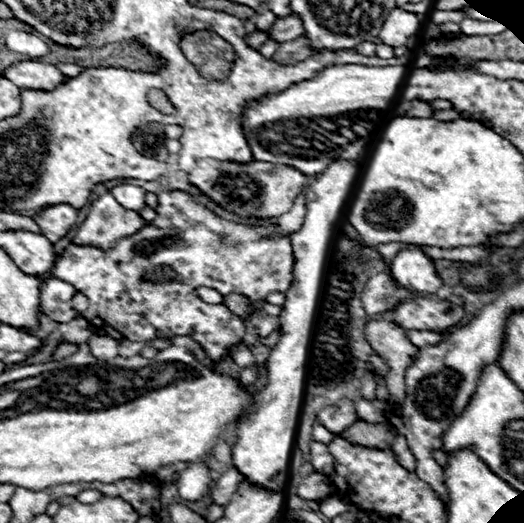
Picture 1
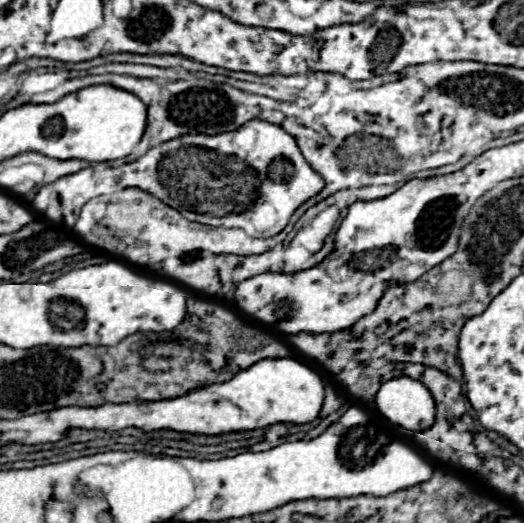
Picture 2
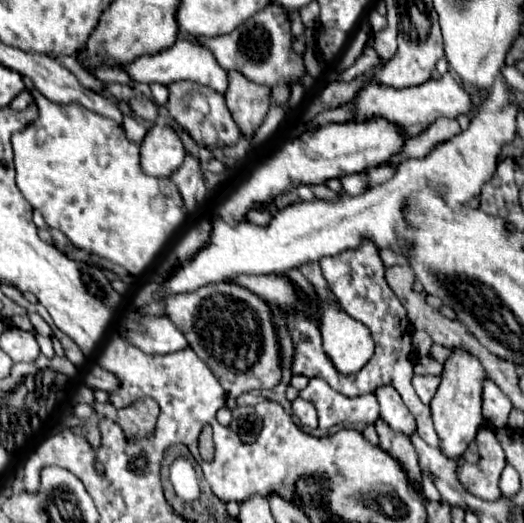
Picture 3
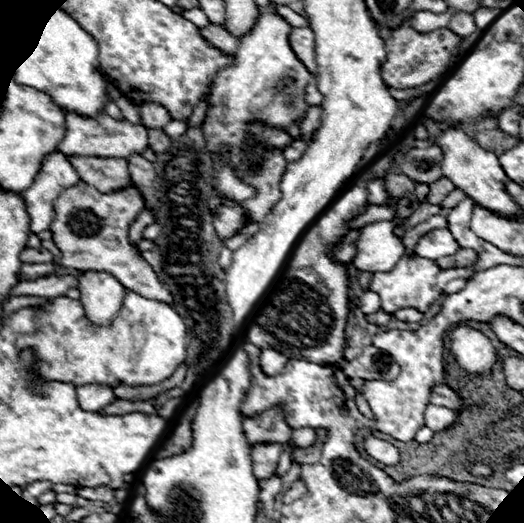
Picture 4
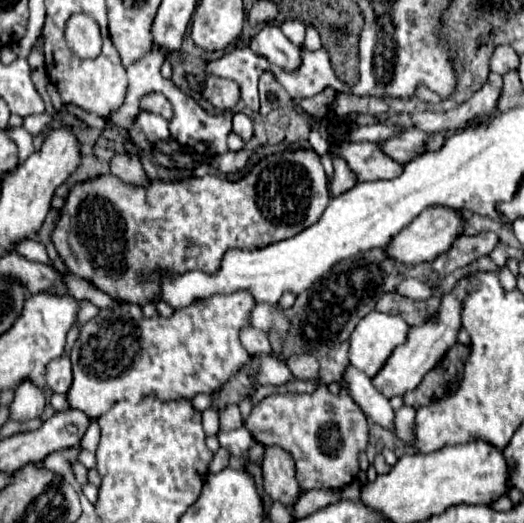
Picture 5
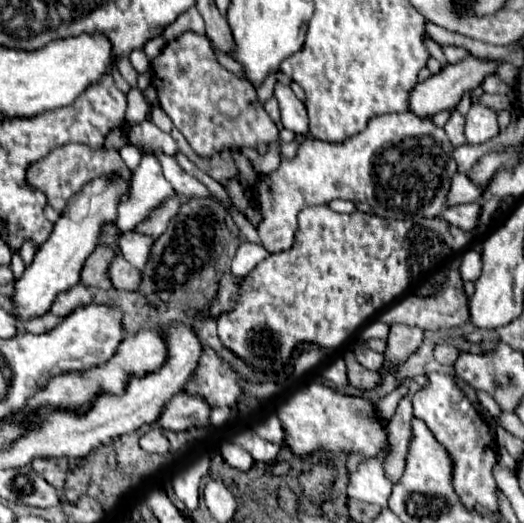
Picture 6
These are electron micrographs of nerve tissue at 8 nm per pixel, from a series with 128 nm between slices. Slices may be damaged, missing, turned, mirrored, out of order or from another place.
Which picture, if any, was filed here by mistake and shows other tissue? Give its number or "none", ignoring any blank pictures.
2

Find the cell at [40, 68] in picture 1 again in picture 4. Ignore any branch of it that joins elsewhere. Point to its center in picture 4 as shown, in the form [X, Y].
[437, 418]

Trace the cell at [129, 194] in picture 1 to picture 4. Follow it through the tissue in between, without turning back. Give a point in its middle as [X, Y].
[406, 315]

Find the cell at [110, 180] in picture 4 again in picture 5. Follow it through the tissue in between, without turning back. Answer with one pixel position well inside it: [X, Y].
[277, 472]

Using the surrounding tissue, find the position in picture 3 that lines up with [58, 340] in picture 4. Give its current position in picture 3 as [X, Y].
[80, 159]

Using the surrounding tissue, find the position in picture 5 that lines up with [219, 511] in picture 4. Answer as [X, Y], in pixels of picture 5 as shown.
[492, 143]

